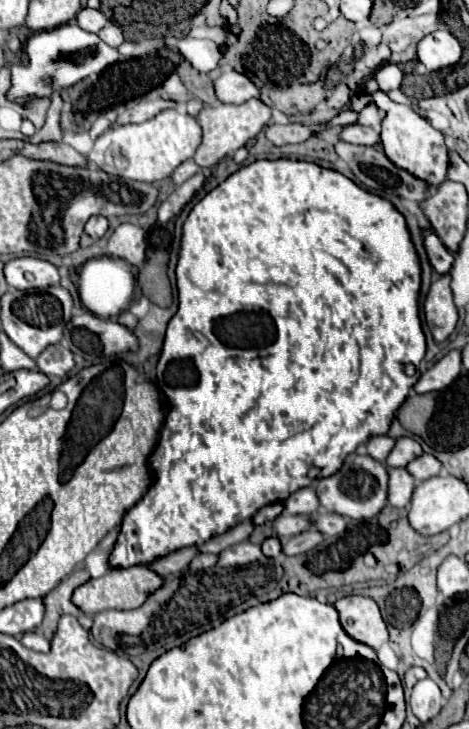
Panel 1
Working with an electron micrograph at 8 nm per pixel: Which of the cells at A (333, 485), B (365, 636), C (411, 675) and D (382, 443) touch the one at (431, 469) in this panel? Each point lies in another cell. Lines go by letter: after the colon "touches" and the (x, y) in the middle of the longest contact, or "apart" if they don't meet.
A: apart
B: apart
C: apart
D: apart

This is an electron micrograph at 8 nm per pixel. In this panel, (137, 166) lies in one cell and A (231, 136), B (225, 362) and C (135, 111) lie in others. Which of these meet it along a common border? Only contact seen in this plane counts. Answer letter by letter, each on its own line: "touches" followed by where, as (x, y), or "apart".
A: touches (201, 136)
B: apart
C: touches (141, 121)

